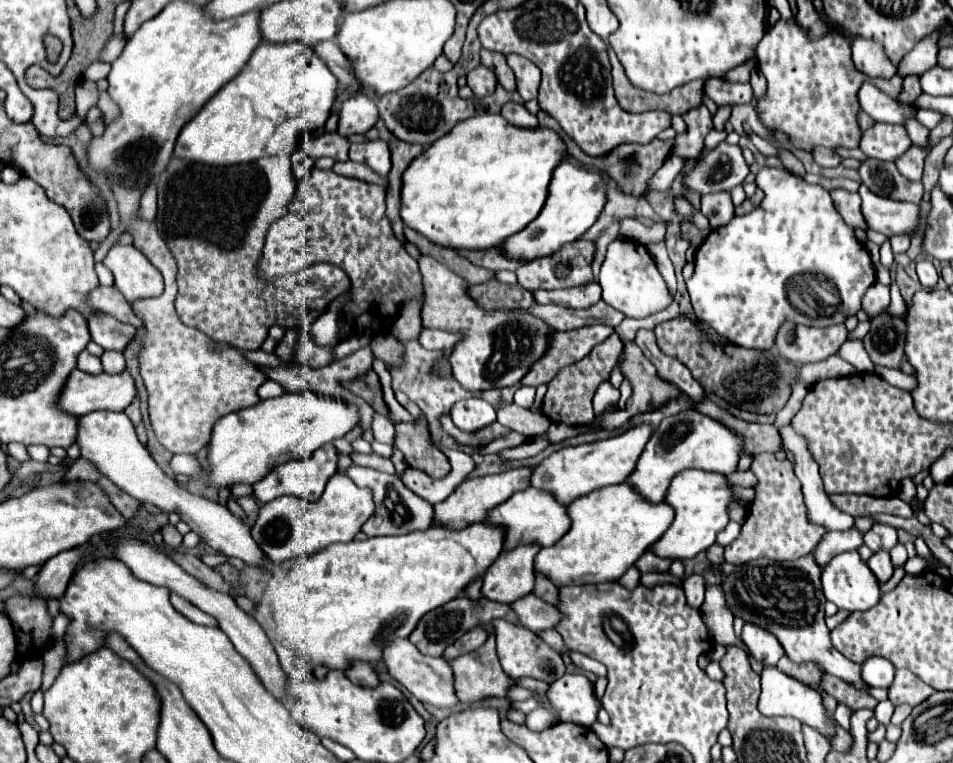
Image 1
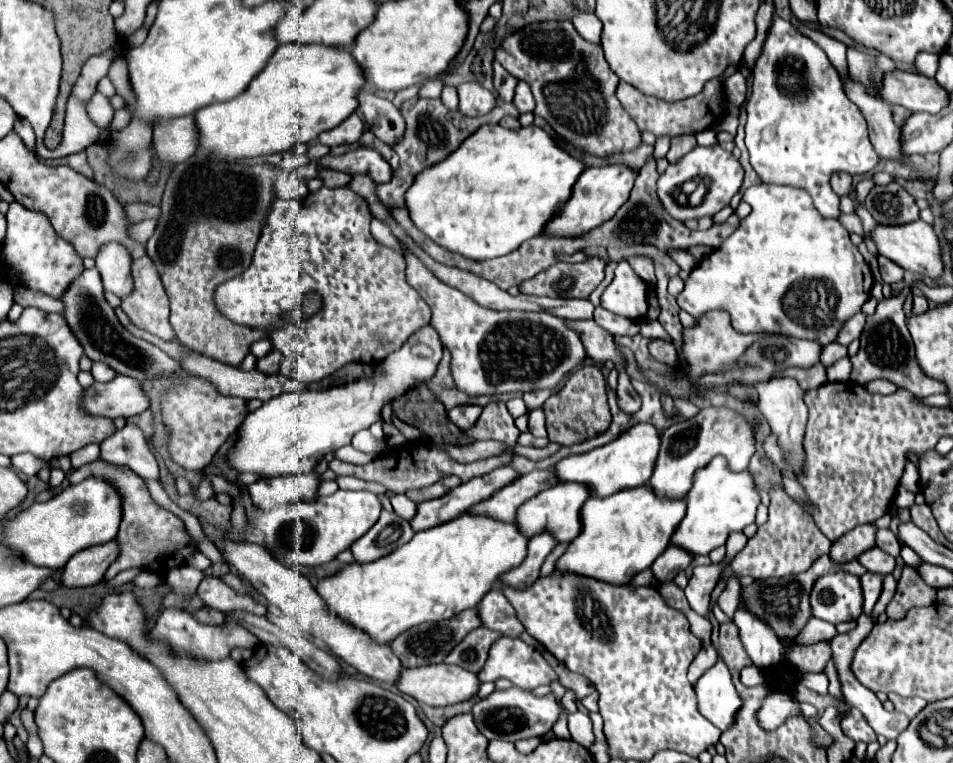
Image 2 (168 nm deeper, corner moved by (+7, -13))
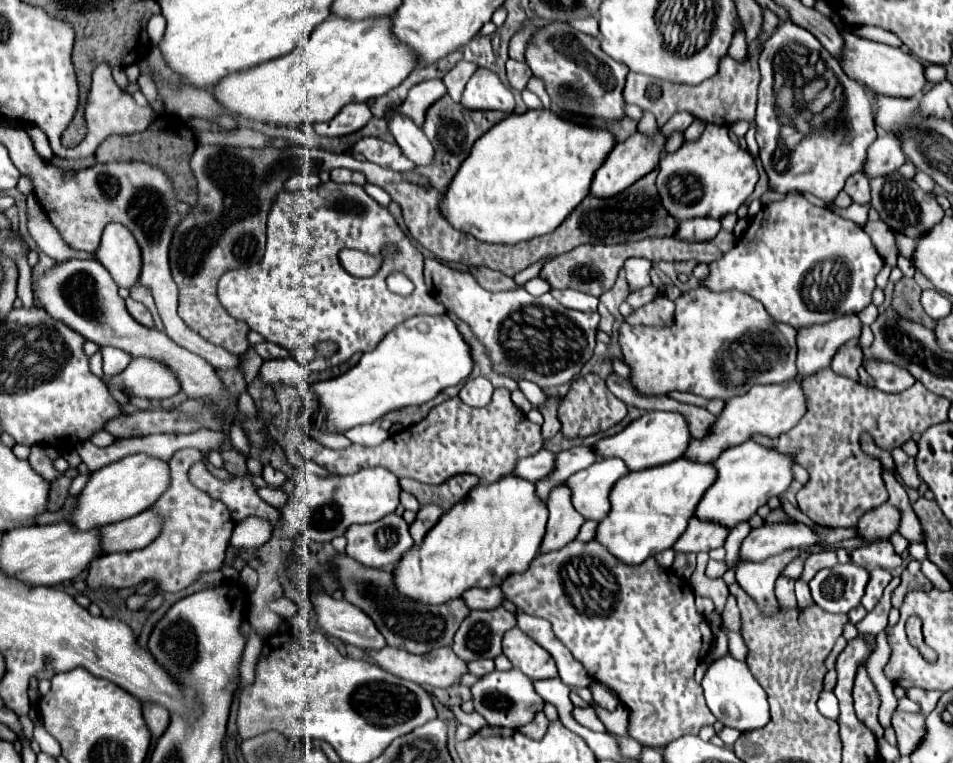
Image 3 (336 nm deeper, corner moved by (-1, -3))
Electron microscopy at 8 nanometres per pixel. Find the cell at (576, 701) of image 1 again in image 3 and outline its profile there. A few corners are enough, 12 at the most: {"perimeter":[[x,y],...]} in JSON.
{"perimeter":[[490,672],[470,688],[490,726],[532,722],[544,700],[528,676]]}

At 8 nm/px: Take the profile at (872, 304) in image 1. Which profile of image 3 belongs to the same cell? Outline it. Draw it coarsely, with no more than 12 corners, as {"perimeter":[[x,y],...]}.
{"perimeter":[[858,316],[800,328],[798,376],[828,368],[860,336]]}

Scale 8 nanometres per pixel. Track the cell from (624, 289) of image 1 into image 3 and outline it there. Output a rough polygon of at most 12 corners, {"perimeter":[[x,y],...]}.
{"perimeter":[[630,258],[624,264],[632,290],[650,284],[652,262]]}

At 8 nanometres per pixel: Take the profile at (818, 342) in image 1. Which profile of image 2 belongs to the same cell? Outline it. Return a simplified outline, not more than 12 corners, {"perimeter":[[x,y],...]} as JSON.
{"perimeter":[[726,312],[684,330],[696,386],[768,382],[820,364],[822,346],[736,334]]}

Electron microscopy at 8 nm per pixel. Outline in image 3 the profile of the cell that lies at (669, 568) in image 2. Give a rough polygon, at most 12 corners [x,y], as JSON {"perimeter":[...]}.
{"perimeter":[[690,518],[672,546],[676,552],[710,552],[724,546],[730,530]]}

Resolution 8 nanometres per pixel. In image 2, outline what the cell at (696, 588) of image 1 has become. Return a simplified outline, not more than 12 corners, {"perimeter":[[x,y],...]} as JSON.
{"perimeter":[[722,564],[696,566],[684,590],[700,616],[710,616],[710,594]]}

